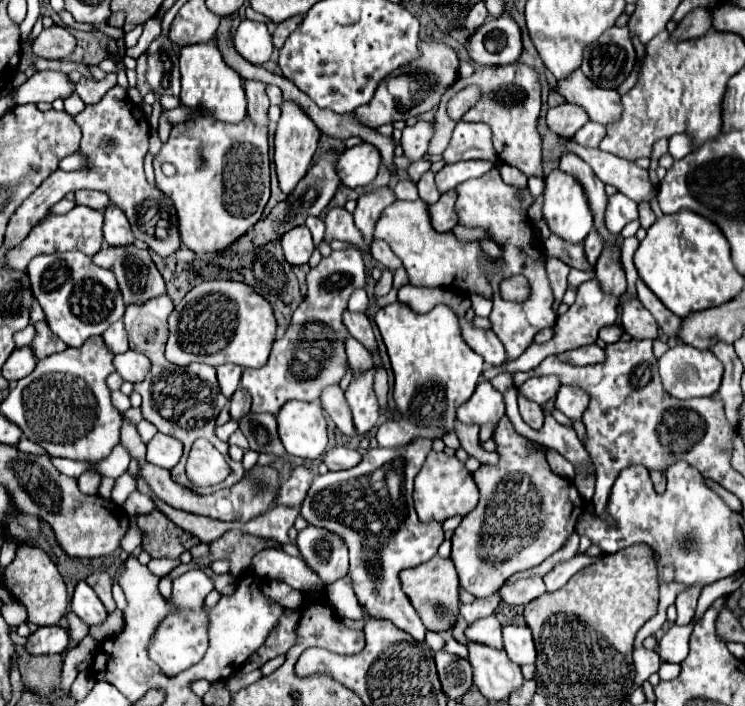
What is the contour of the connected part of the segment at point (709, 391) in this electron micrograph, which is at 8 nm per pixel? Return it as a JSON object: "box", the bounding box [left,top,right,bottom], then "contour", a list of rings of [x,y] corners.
{"box":[658,344,724,400],"contour":[[[676,344],[662,358],[658,358],[658,368],[664,390],[678,400],[704,398],[716,394],[724,372],[722,362],[710,350],[696,350],[694,346],[686,346],[686,344]]]}

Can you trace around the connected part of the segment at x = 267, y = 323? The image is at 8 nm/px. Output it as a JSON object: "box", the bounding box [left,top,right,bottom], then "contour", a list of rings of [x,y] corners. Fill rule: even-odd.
{"box":[166,280,276,368],"contour":[[[210,280],[194,286],[170,314],[170,338],[166,358],[176,366],[206,362],[220,366],[232,362],[246,368],[262,368],[268,362],[276,338],[272,306],[248,284],[232,280]],[[232,304],[236,306],[236,328],[232,338]]]}

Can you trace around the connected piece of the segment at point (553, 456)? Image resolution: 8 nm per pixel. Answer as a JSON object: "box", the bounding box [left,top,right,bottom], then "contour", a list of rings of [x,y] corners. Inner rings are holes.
{"box":[546,450,576,480],"contour":[[[550,450],[550,456],[548,456],[546,460],[548,460],[548,464],[550,464],[552,472],[556,472],[558,476],[564,476],[564,478],[568,478],[568,480],[574,480],[574,476],[576,476],[574,466],[572,466],[566,458],[562,458],[558,452]]]}

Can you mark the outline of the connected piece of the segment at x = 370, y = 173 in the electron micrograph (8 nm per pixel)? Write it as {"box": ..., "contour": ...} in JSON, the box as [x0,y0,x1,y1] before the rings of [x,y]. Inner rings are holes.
{"box":[338,142,380,188],"contour":[[[362,142],[354,148],[346,148],[338,158],[340,182],[348,188],[364,188],[372,184],[380,168],[380,152],[376,146]]]}

